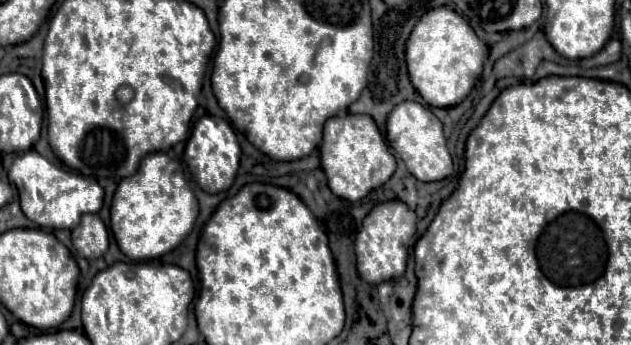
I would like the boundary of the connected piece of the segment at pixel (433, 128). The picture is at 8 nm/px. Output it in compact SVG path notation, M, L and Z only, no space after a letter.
M403 101L395 105L387 119L387 141L401 155L409 173L419 181L439 181L453 173L453 161L447 151L441 121L417 101Z

